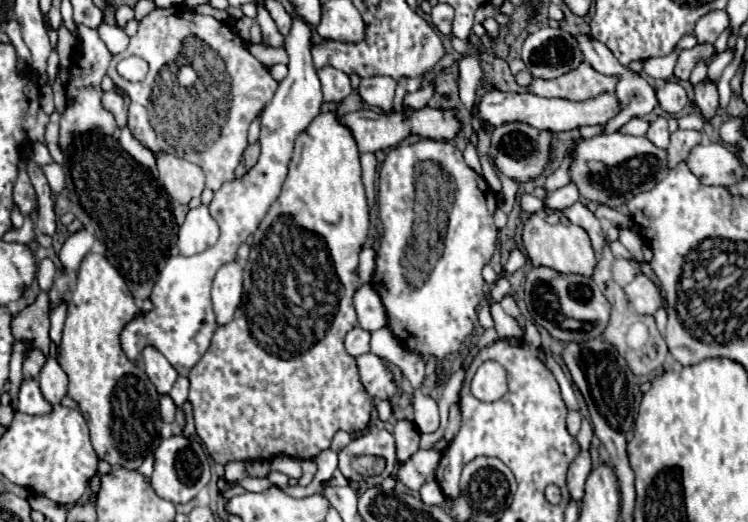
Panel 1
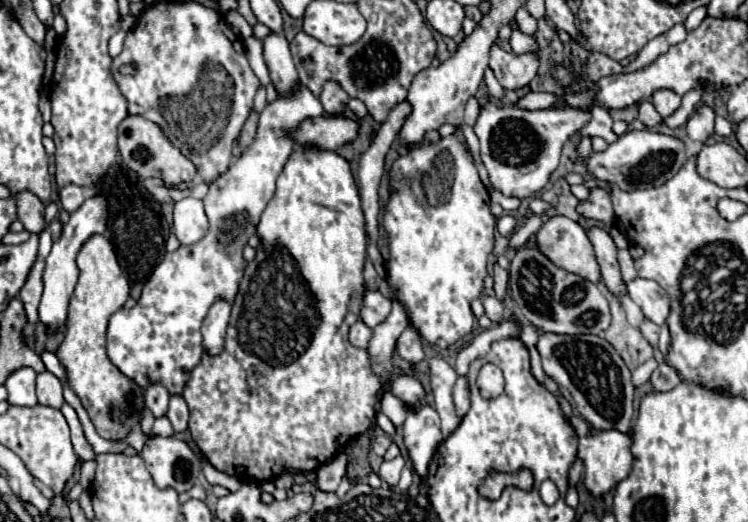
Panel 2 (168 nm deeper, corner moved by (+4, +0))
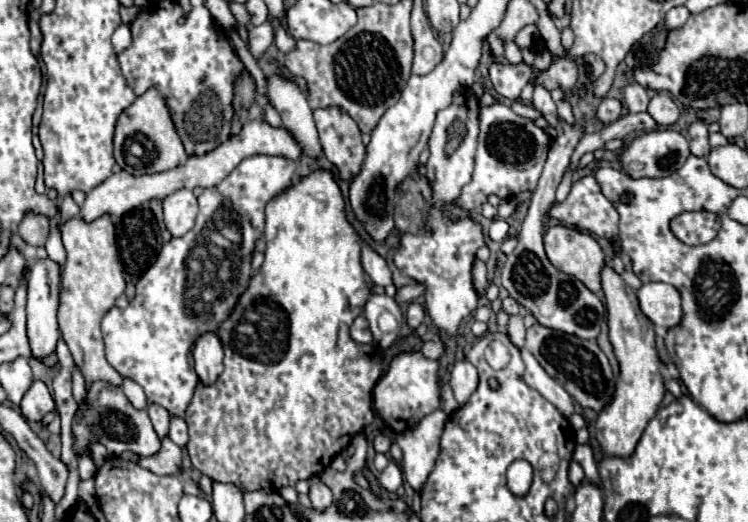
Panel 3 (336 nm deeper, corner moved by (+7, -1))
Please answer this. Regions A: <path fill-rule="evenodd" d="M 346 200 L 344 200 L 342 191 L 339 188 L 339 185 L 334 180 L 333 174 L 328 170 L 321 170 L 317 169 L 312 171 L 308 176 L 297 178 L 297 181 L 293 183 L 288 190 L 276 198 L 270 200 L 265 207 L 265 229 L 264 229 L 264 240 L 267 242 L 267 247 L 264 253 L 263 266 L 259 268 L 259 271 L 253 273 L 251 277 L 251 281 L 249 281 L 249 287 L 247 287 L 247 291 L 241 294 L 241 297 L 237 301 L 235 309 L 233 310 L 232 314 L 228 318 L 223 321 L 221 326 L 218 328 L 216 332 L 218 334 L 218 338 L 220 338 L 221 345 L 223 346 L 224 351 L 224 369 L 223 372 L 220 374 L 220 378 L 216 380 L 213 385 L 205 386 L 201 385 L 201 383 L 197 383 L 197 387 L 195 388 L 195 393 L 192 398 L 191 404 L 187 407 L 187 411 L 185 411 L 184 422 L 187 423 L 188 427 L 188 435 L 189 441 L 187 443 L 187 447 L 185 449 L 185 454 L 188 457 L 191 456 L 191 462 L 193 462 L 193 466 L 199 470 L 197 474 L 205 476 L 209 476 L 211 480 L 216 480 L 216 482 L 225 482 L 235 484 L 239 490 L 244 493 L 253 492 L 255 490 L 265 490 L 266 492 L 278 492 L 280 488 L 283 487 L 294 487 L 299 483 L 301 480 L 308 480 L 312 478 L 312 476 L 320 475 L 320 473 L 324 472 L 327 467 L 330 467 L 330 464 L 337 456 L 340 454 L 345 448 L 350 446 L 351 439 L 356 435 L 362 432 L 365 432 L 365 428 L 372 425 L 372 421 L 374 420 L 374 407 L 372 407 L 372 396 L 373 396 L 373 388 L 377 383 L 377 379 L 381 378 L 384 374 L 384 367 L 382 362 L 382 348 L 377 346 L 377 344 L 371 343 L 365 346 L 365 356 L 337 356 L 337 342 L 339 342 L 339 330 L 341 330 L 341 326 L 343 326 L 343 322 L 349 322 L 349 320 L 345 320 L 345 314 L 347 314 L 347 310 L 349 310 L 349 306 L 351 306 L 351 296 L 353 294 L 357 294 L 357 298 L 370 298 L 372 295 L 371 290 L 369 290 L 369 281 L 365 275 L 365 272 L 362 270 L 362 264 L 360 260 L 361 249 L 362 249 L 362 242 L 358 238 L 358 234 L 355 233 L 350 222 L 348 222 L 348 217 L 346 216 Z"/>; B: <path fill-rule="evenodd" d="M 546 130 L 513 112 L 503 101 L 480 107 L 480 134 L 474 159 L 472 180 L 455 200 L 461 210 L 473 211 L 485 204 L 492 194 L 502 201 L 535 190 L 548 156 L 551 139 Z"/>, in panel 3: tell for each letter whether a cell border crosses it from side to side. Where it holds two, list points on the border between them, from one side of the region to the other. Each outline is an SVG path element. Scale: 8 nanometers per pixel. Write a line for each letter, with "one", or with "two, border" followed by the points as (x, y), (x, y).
A: one
B: one

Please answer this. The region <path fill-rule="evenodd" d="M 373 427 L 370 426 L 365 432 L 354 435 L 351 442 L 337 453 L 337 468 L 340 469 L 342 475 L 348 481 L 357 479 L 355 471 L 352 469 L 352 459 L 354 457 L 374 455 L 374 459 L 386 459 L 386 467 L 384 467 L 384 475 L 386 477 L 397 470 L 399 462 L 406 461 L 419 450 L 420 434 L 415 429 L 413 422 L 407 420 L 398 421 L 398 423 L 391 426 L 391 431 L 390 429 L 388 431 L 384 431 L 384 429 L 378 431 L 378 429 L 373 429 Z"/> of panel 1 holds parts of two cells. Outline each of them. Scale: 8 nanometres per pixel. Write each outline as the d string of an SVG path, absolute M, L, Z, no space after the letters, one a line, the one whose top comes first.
M398 421L391 426L391 431L395 440L396 458L399 462L406 461L419 450L420 434L413 422Z
M370 426L365 432L354 435L351 442L337 453L337 468L348 481L357 479L355 471L352 469L352 459L360 457L360 455L374 455L374 459L386 459L385 477L397 470L399 461L396 458L392 431L390 429L378 431L373 427Z

